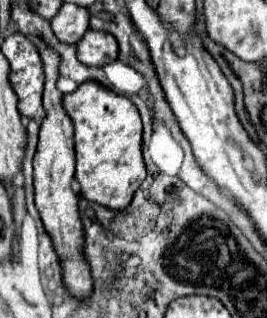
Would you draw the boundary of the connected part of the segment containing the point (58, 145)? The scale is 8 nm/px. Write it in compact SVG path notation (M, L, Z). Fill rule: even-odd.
M43 41L37 45L43 65L45 65L45 91L43 91L43 107L45 107L45 119L41 123L39 133L39 145L33 159L35 165L35 205L39 209L41 221L47 229L47 233L53 239L53 245L63 261L63 283L65 287L77 297L83 299L91 293L91 275L87 261L83 259L83 253L79 251L83 247L83 227L77 211L79 197L71 191L71 181L75 173L75 151L73 151L73 125L71 117L67 117L67 111L63 109L63 95L57 89L59 79L59 53L53 49L47 49Z

